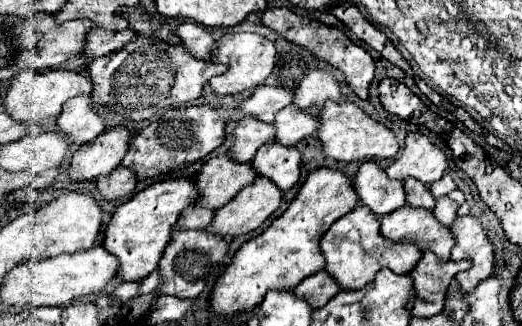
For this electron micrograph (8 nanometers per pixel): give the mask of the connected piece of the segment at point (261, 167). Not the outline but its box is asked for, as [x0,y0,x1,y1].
[251,142,301,192]

